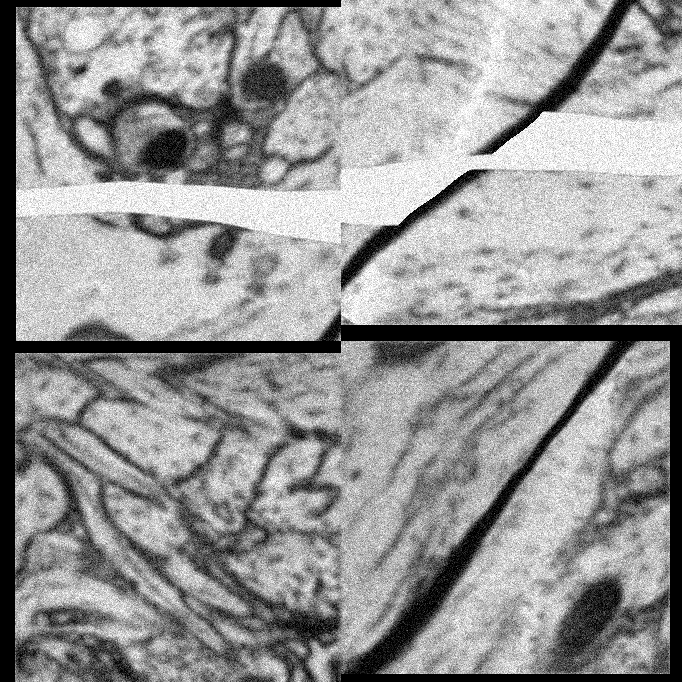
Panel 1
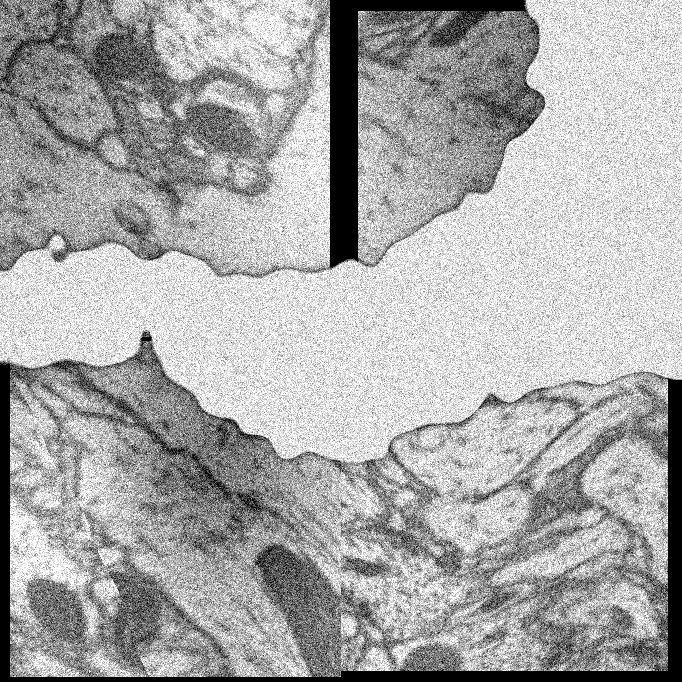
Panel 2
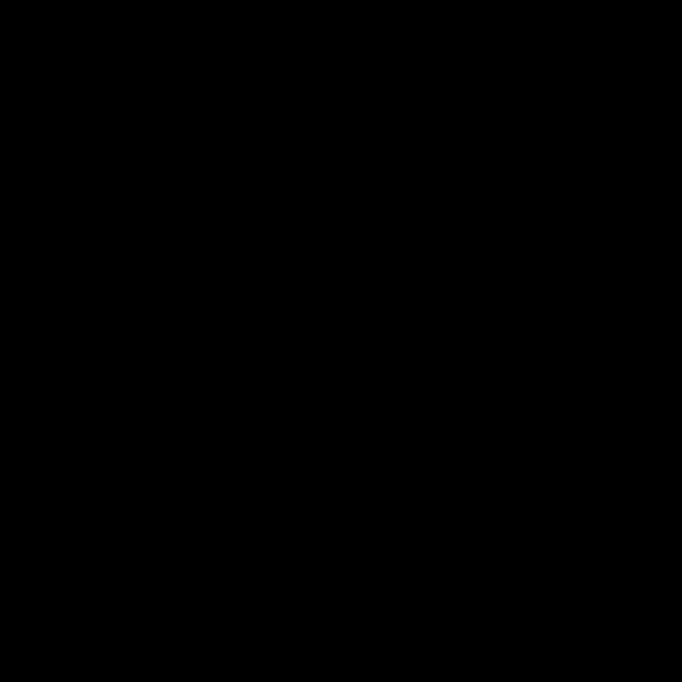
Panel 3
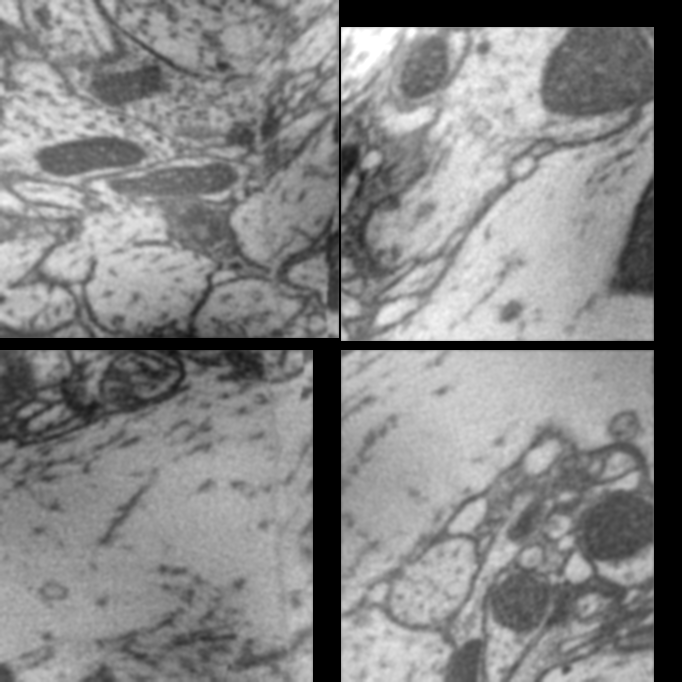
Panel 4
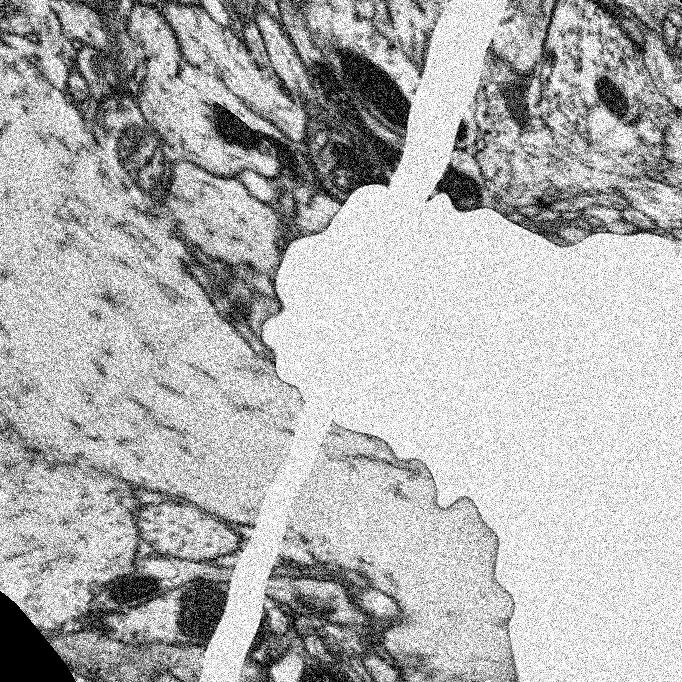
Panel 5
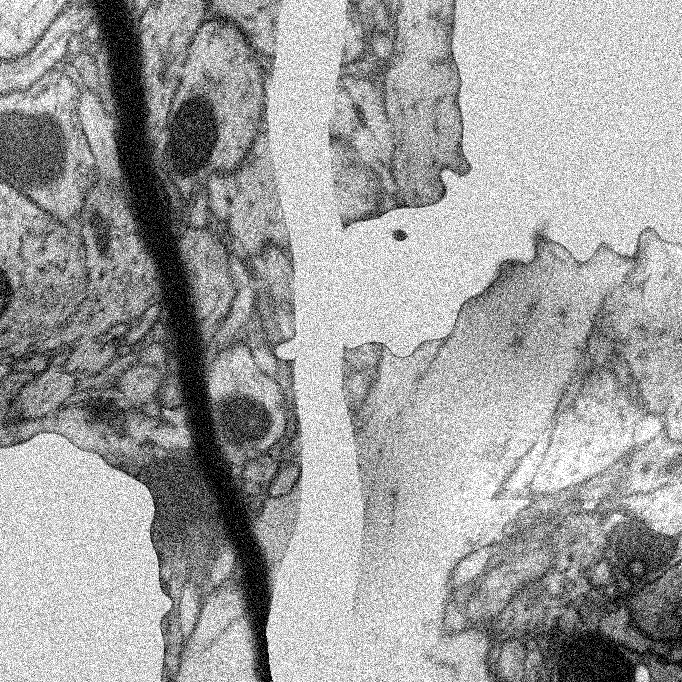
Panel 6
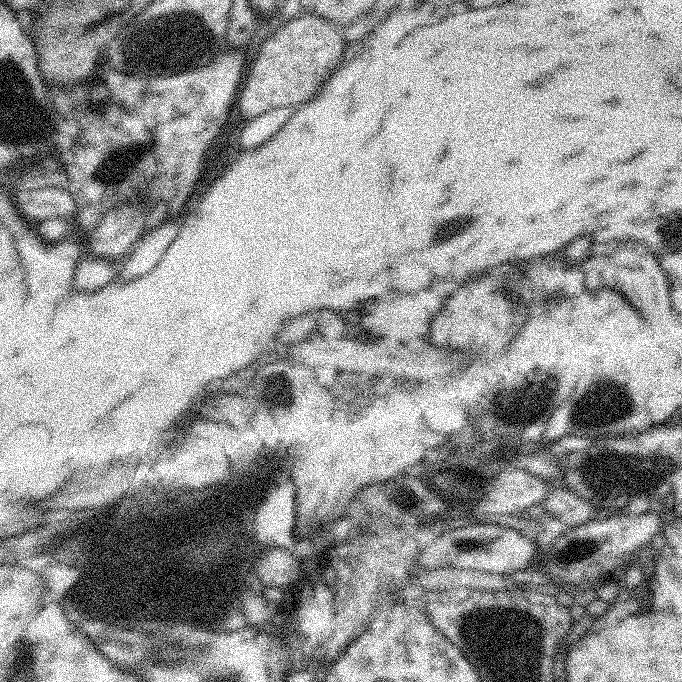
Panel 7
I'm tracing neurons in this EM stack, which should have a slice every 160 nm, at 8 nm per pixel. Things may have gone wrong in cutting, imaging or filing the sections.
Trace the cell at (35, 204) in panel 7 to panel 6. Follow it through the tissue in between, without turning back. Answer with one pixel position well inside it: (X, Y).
(510, 671)

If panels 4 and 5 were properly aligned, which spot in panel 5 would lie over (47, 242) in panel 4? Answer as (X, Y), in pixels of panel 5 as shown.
(219, 20)

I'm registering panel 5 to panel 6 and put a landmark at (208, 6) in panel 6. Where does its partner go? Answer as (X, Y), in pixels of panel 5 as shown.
(162, 45)

